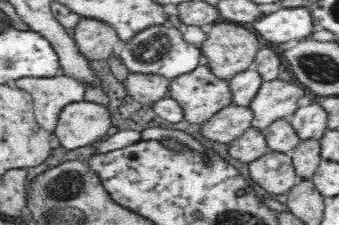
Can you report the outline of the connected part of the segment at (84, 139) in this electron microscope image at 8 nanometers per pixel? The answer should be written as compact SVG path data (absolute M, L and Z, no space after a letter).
M80 100L66 104L58 116L54 133L64 148L74 150L101 140L111 126L106 106Z

